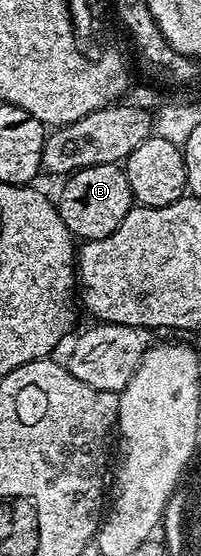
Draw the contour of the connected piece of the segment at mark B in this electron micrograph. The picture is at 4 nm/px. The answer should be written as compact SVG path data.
M118 163L95 164L94 167L83 167L81 170L68 175L64 182L65 187L62 188L61 195L56 195L55 205L63 224L77 240L94 242L103 236L111 236L111 232L115 232L115 228L119 228L119 224L123 224L123 216L127 216L127 212L132 210L135 205L131 184L127 184L125 171Z

